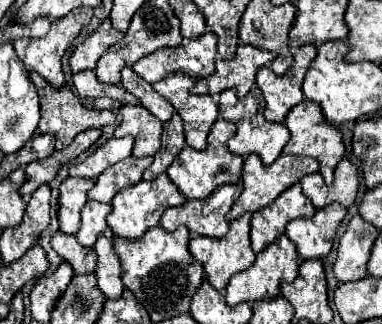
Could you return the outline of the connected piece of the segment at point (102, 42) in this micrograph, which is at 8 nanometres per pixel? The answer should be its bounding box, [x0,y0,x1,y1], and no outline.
[70,18,124,72]

